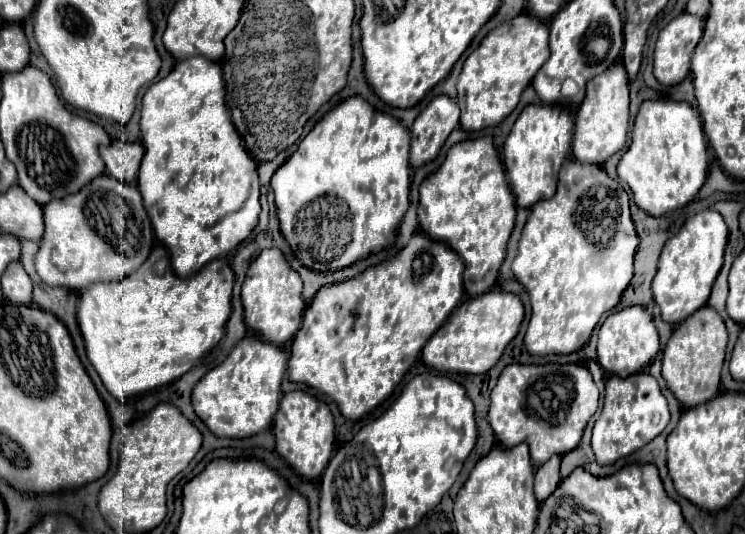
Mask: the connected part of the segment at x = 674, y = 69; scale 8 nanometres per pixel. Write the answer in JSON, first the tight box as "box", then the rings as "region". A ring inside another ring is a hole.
{"box":[654,13,702,85],"region":[[[690,13],[678,15],[660,31],[654,51],[654,75],[662,85],[678,85],[684,81],[702,31],[702,21]]]}

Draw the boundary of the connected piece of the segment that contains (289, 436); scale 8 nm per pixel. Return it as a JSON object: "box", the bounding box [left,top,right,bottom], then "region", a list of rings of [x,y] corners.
{"box":[272,391,334,481],"region":[[[304,391],[286,393],[280,401],[280,409],[276,413],[272,431],[276,437],[278,455],[298,475],[302,475],[308,481],[316,481],[326,469],[334,451],[334,419],[332,419],[330,407],[324,401],[310,397]]]}

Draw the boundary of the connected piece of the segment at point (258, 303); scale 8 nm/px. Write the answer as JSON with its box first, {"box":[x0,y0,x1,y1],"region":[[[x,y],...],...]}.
{"box":[242,249,304,345],"region":[[[264,249],[248,267],[246,281],[242,285],[242,305],[244,305],[244,323],[250,331],[260,335],[272,345],[284,345],[294,339],[302,323],[304,299],[302,299],[302,279],[288,265],[280,249]]]}

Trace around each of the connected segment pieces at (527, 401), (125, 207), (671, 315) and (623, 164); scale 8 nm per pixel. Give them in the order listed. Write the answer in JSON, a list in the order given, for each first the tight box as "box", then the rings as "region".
[{"box":[488,363,598,467],"region":[[[546,363],[546,365],[508,365],[500,377],[496,387],[492,389],[492,405],[488,413],[488,421],[494,429],[494,435],[500,445],[506,449],[516,447],[518,443],[528,443],[530,457],[536,467],[546,463],[552,455],[566,455],[574,451],[586,429],[588,419],[598,409],[598,389],[592,381],[592,375],[582,365],[560,365],[560,363]]]},{"box":[36,175,154,291],"region":[[[110,175],[96,177],[94,181],[90,181],[90,185],[86,185],[86,189],[80,189],[78,193],[64,197],[62,201],[50,201],[50,205],[44,207],[44,225],[46,231],[36,257],[36,271],[40,279],[52,287],[84,291],[96,281],[122,281],[146,261],[154,247],[152,225],[142,205],[142,195],[138,187],[114,181],[114,177]]]},{"box":[652,209,728,325],"region":[[[706,209],[690,217],[682,229],[670,237],[662,249],[658,273],[652,281],[652,295],[660,307],[660,315],[666,323],[678,325],[694,311],[706,305],[714,279],[724,263],[724,247],[728,241],[728,227],[718,211]]]},{"box":[618,101,708,217],"region":[[[644,101],[634,119],[632,141],[618,163],[618,177],[632,189],[634,201],[652,217],[690,203],[706,181],[708,155],[700,113],[684,101]]]}]

